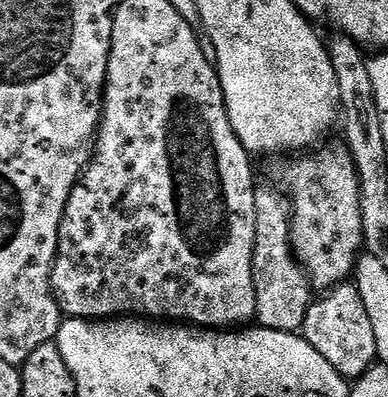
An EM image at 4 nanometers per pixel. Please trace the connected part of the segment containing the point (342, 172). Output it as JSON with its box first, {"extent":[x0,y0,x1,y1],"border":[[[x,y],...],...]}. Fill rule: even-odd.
{"extent":[268,143,365,291],"border":[[[344,143],[324,145],[300,155],[281,155],[270,160],[273,162],[268,177],[289,198],[293,253],[317,291],[328,291],[348,282],[354,276],[365,243],[355,159],[351,159],[351,151]]]}

